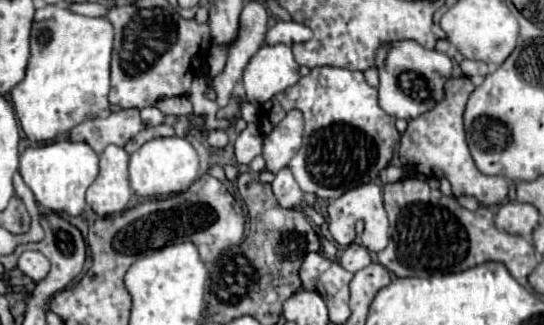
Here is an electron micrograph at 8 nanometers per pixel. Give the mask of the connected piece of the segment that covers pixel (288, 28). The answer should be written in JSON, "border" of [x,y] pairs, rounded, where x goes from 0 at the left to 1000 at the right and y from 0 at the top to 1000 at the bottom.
{"border":[[[511,65],[504,83],[489,95],[489,132],[493,138],[540,138],[540,132],[559,132],[574,114],[574,95],[566,83],[555,83],[551,71],[540,65]]]}

